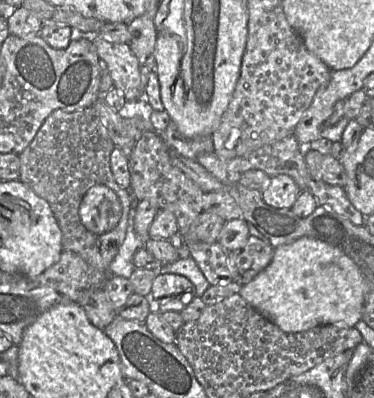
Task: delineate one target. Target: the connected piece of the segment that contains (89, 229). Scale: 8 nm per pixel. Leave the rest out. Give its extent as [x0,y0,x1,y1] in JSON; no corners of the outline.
[18,106,132,271]

